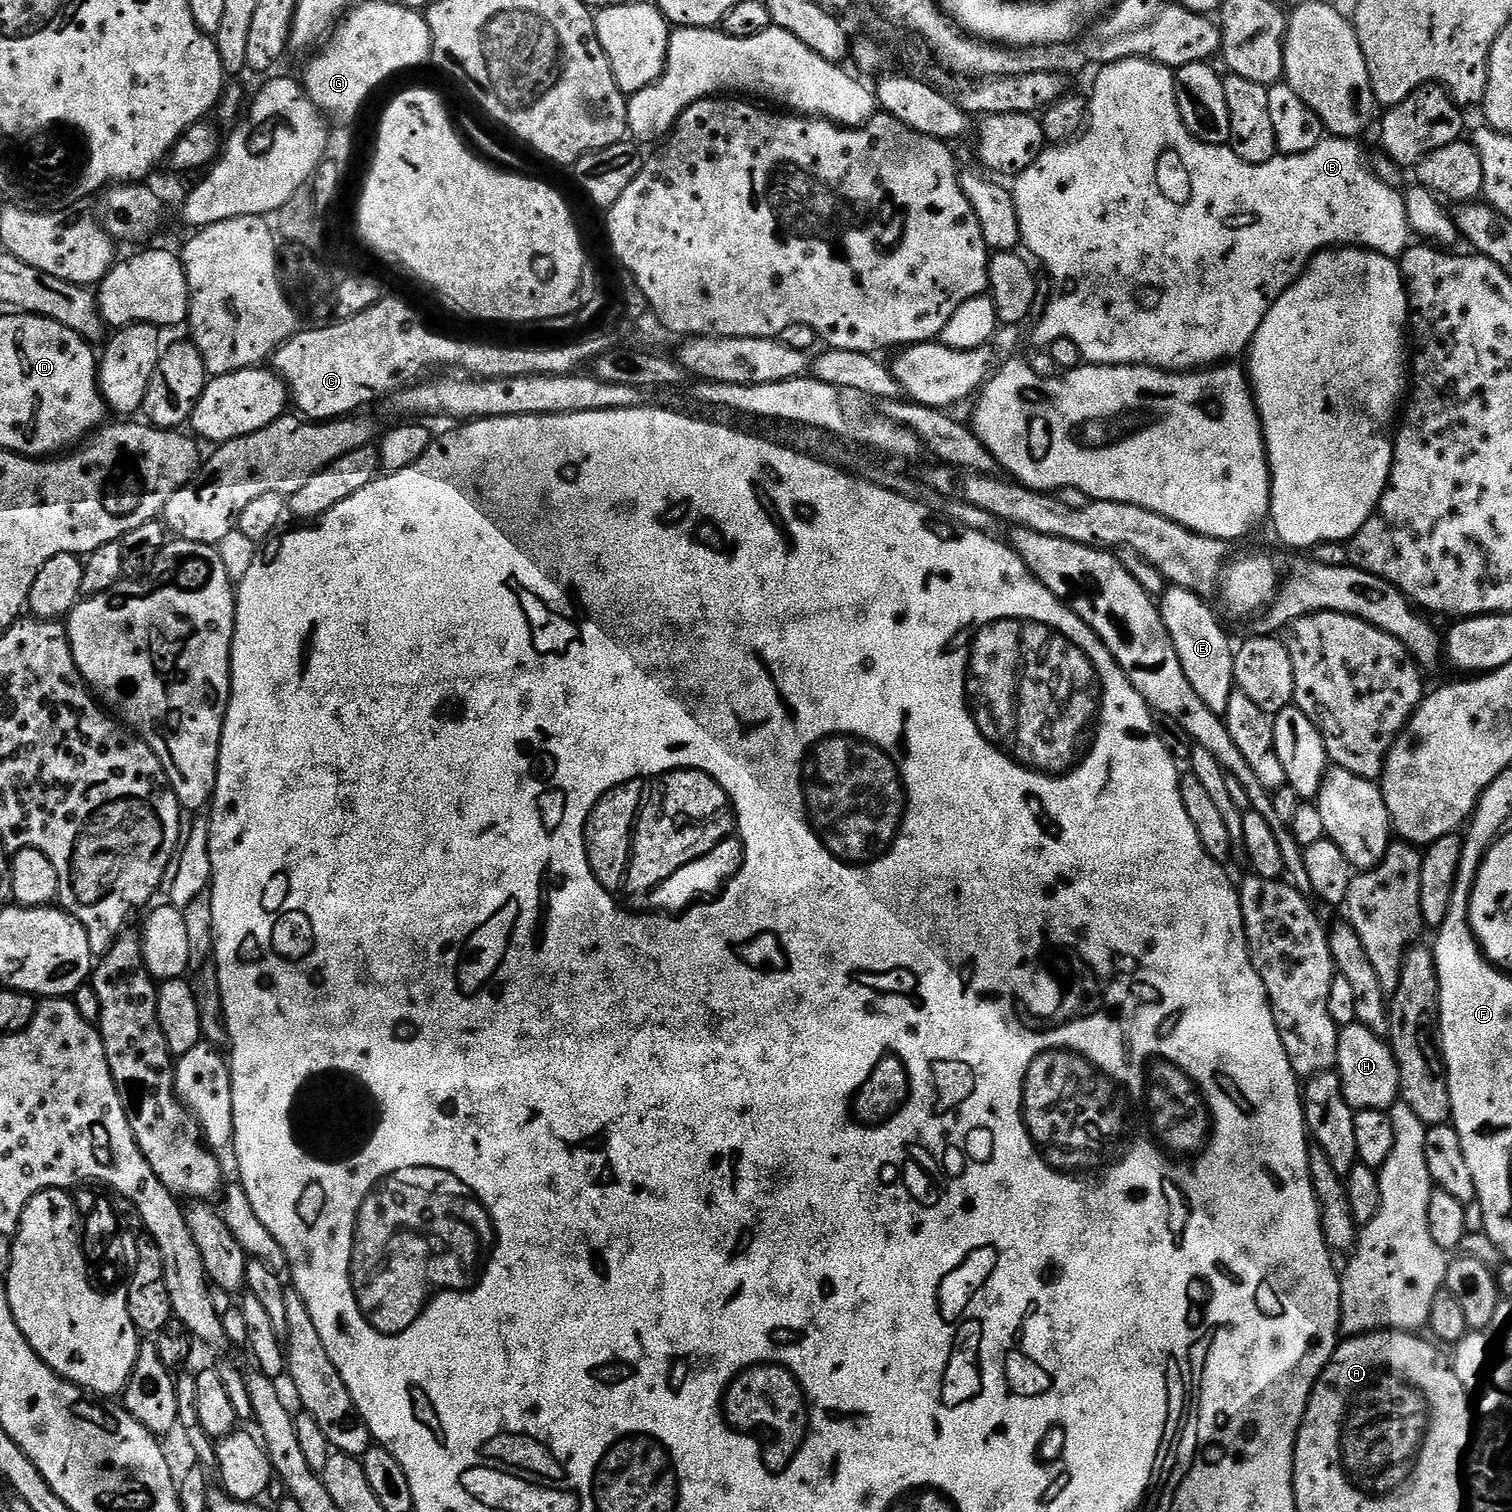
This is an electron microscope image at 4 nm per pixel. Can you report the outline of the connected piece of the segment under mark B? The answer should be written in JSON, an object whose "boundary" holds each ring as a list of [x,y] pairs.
{"boundary":[[[1129,58],[1103,65],[1099,71],[1090,95],[1090,123],[1076,139],[1045,147],[1040,157],[1015,177],[1016,188],[1011,189],[1023,247],[1028,247],[1052,275],[1045,313],[1032,328],[1032,340],[1036,346],[1050,345],[1058,338],[1070,338],[1089,364],[1144,364],[1147,368],[1160,368],[1164,372],[1204,370],[1247,353],[1270,306],[1274,306],[1276,299],[1305,272],[1317,252],[1347,246],[1369,248],[1383,256],[1400,258],[1408,251],[1410,225],[1405,197],[1400,197],[1393,185],[1384,183],[1376,175],[1373,165],[1364,157],[1355,139],[1325,138],[1314,146],[1314,150],[1306,150],[1297,156],[1278,154],[1270,162],[1261,164],[1242,162],[1242,158],[1238,158],[1231,148],[1195,140],[1190,130],[1186,130],[1178,110],[1173,69],[1165,64],[1155,64],[1152,60]]]}

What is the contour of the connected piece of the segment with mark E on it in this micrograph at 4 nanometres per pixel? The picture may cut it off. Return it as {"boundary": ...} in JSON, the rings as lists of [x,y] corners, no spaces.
{"boundary":[[[1175,586],[1165,587],[1158,598],[1160,617],[1174,642],[1174,650],[1178,650],[1178,662],[1182,662],[1182,670],[1186,670],[1186,679],[1194,686],[1194,694],[1198,694],[1214,714],[1223,717],[1236,683],[1234,644],[1228,641],[1215,610],[1208,603],[1198,593]]]}

